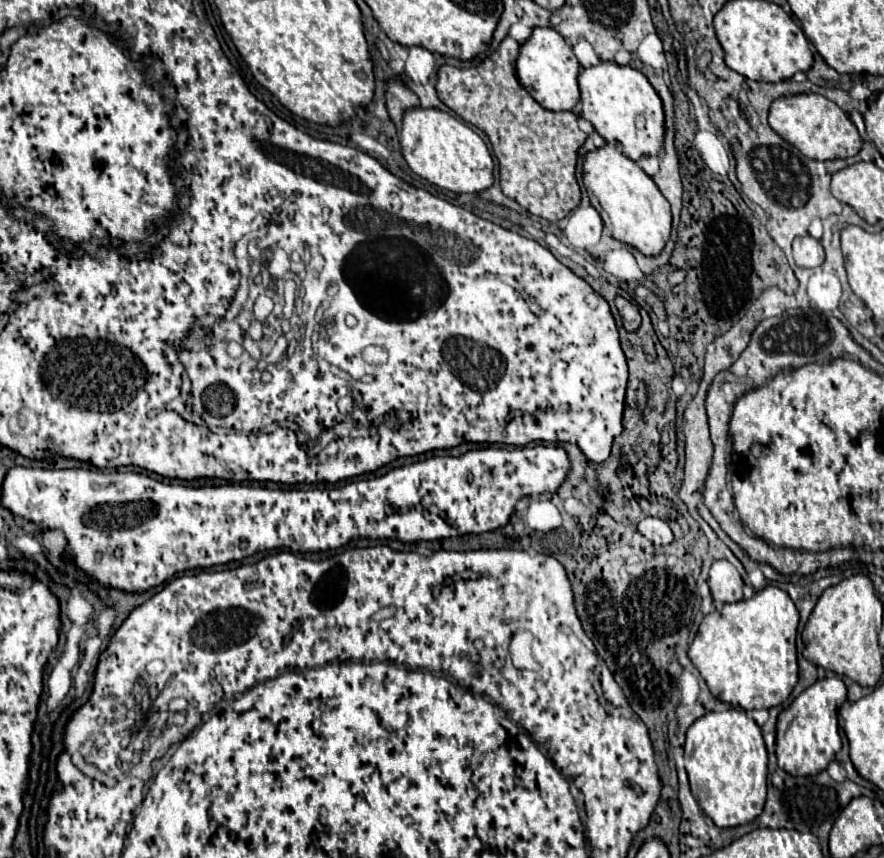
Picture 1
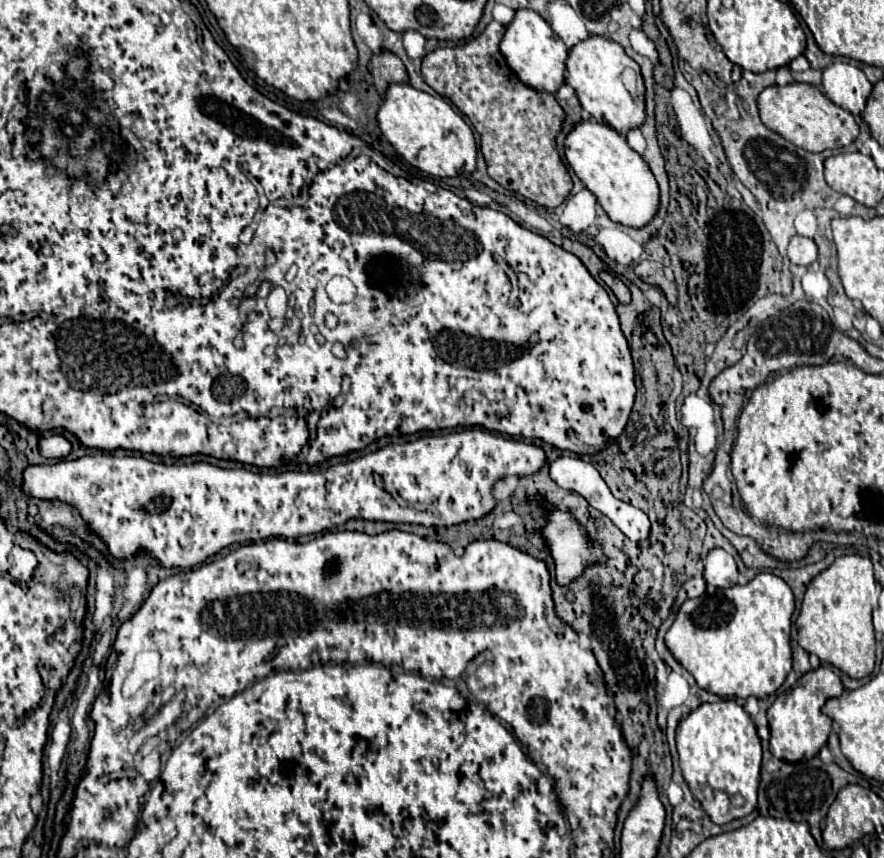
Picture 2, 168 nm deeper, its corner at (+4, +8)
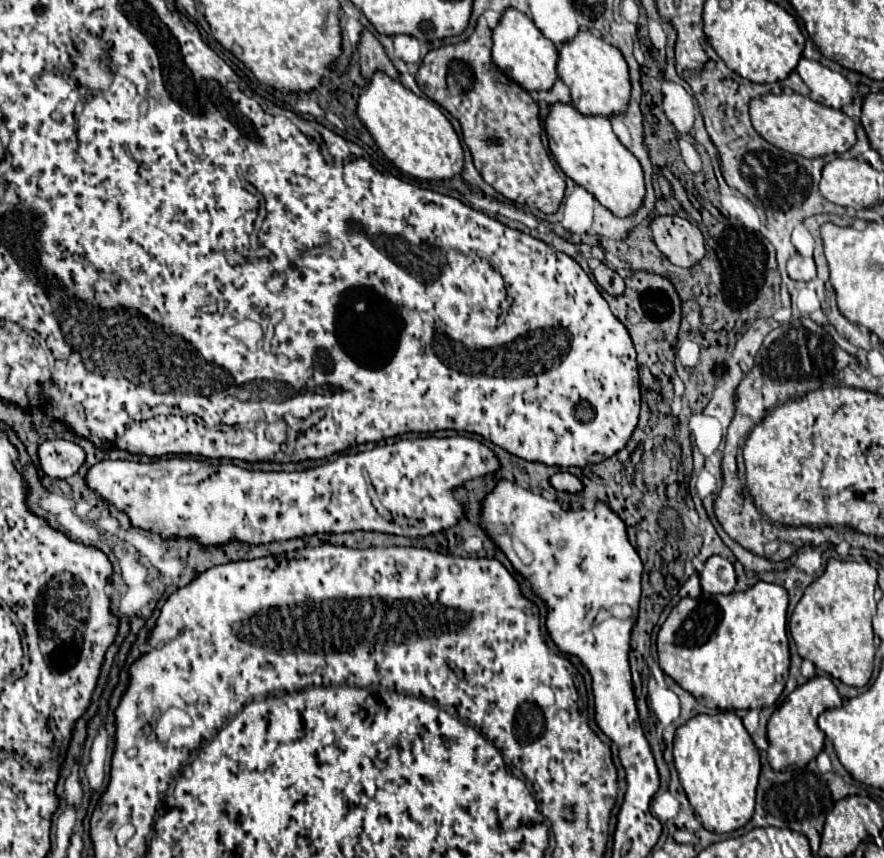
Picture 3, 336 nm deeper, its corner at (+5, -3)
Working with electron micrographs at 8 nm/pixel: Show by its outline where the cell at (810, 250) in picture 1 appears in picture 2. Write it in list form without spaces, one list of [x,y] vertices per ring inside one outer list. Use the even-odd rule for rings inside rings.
[[[795,235],[789,243],[787,255],[793,265],[811,265],[817,259],[817,245],[813,239]]]

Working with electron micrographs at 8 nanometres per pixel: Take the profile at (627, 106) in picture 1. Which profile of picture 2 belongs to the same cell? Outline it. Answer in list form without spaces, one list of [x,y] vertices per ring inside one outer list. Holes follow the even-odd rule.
[[[589,35],[587,39],[579,41],[579,45],[569,49],[567,65],[567,81],[575,89],[581,107],[599,123],[607,123],[619,133],[627,133],[631,127],[639,127],[645,121],[645,103],[643,103],[643,79],[639,73],[639,65],[625,53],[625,49],[599,35]],[[625,67],[631,67],[637,73],[637,93],[631,95],[621,79]]]

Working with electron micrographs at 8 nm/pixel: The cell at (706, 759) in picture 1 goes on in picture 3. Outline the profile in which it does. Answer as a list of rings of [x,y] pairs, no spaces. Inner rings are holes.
[[[734,712],[698,714],[676,730],[674,764],[680,784],[710,832],[732,832],[742,828],[754,814],[758,774],[761,772],[758,748]]]

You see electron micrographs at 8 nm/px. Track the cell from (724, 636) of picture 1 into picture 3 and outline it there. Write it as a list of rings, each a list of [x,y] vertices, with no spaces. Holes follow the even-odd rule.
[[[758,582],[746,592],[682,598],[662,624],[658,632],[658,658],[660,668],[688,690],[706,708],[718,710],[748,710],[772,706],[784,690],[788,680],[788,592],[778,584]]]

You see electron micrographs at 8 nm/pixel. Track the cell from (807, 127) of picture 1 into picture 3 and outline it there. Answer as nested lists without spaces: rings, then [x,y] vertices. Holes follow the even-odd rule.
[[[796,92],[764,94],[764,96],[752,98],[750,116],[752,116],[754,130],[766,142],[804,158],[822,158],[830,154],[842,154],[856,144],[854,122],[842,110],[826,108],[810,100],[808,96],[802,96]]]

